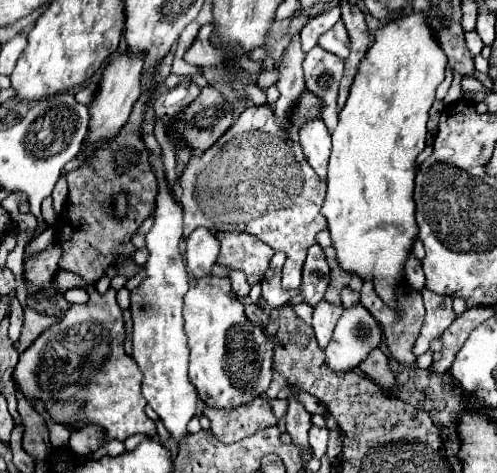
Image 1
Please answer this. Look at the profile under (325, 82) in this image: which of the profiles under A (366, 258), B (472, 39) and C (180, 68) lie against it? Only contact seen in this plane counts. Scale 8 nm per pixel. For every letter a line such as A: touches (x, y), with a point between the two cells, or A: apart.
A: touches (337, 121)
B: apart
C: apart

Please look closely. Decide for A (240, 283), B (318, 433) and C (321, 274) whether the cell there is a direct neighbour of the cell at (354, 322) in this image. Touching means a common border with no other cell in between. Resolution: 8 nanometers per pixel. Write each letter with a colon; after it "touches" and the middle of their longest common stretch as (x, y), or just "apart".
A: apart
B: apart
C: apart

